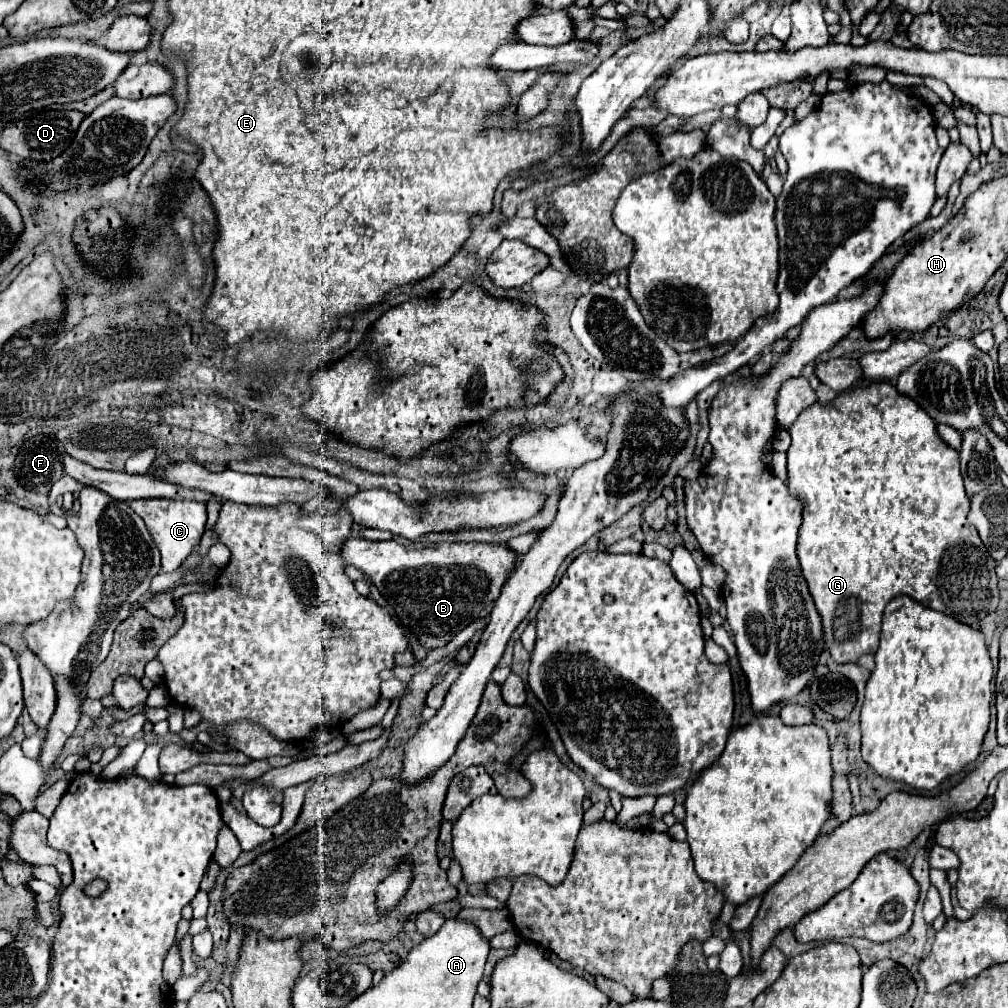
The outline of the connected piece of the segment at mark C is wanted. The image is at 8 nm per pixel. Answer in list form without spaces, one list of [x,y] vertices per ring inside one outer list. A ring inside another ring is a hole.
[[[138,499],[130,507],[144,519],[154,543],[162,553],[162,571],[178,569],[184,559],[200,543],[206,529],[206,505],[194,501],[170,501],[170,499]]]

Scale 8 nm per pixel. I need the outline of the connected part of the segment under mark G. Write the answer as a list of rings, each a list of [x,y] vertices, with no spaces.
[[[876,383],[876,385],[870,385],[870,387],[866,387],[866,389],[854,389],[854,391],[850,391],[850,393],[838,393],[838,397],[834,399],[834,401],[830,401],[830,403],[814,403],[812,407],[808,407],[806,411],[802,411],[800,415],[798,415],[798,419],[786,429],[788,433],[790,433],[790,437],[792,437],[792,445],[790,445],[790,449],[788,449],[788,491],[790,491],[790,495],[792,497],[796,497],[798,501],[802,501],[804,503],[804,509],[802,509],[802,525],[800,525],[800,531],[798,531],[798,561],[800,561],[800,567],[802,567],[802,577],[804,577],[804,581],[806,581],[806,585],[808,585],[808,591],[810,591],[810,595],[812,595],[812,599],[814,599],[814,605],[816,605],[816,609],[818,609],[818,613],[820,613],[820,617],[822,617],[822,629],[824,629],[824,645],[826,645],[826,649],[830,651],[830,655],[832,655],[832,659],[836,661],[836,663],[856,663],[862,655],[868,655],[868,653],[876,653],[876,649],[878,649],[878,639],[880,639],[880,621],[882,621],[882,613],[884,613],[884,607],[892,601],[892,599],[896,599],[896,597],[900,597],[900,595],[908,595],[908,597],[912,597],[914,601],[918,601],[918,603],[922,603],[924,607],[930,607],[930,609],[934,609],[934,611],[940,611],[940,613],[948,613],[950,617],[954,617],[956,621],[960,621],[960,623],[966,623],[966,625],[970,625],[970,627],[976,627],[976,625],[980,625],[980,621],[988,615],[988,613],[994,613],[996,611],[996,607],[998,607],[998,599],[1000,599],[1000,591],[998,591],[998,577],[996,577],[996,561],[994,561],[994,557],[986,551],[986,547],[984,547],[984,543],[982,543],[982,539],[980,539],[980,535],[978,535],[978,531],[976,531],[976,527],[972,527],[970,523],[968,523],[968,511],[970,511],[970,501],[968,501],[968,497],[966,497],[966,493],[964,493],[964,483],[962,483],[962,477],[960,477],[960,463],[958,463],[958,451],[956,449],[952,449],[952,447],[948,447],[938,435],[936,435],[936,423],[926,415],[926,411],[922,411],[922,407],[918,407],[912,399],[906,399],[904,395],[898,395],[898,391],[890,385],[890,383]]]

